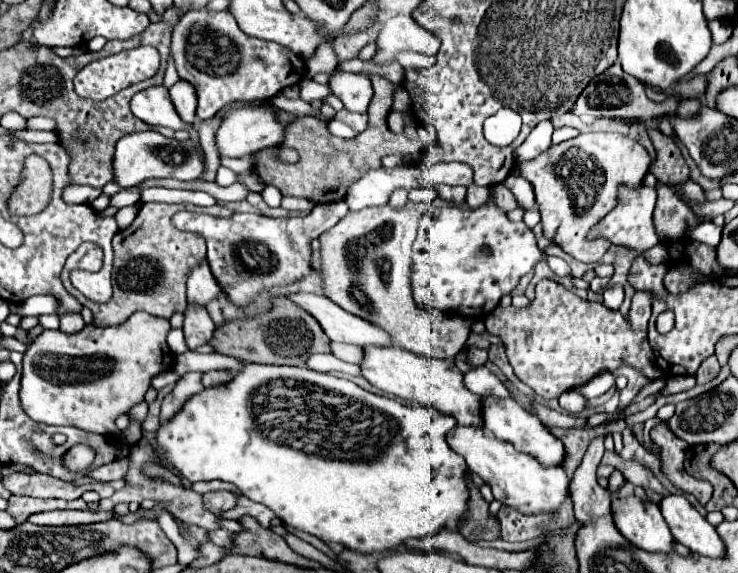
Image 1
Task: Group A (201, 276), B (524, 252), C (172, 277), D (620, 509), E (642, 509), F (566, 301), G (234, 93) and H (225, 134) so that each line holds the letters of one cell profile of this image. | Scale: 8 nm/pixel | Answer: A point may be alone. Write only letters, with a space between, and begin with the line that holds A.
A
B
C
D E
F
G
H

